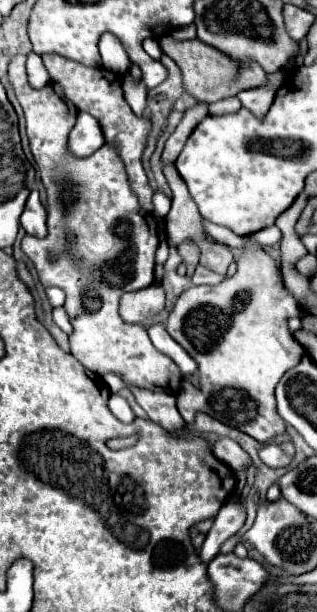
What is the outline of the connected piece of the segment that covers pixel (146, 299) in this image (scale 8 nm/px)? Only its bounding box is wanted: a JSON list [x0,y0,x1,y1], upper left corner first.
[121,283,165,327]

